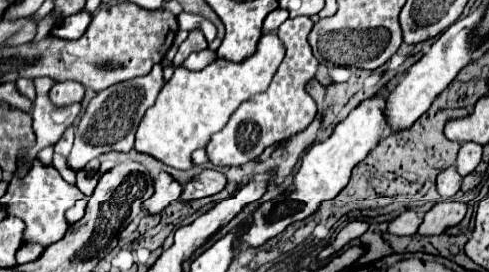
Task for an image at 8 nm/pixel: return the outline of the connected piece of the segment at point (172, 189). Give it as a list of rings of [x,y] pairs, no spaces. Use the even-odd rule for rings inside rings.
[[[159,173],[159,177],[155,179],[155,193],[151,199],[145,201],[145,207],[149,213],[159,213],[163,211],[169,203],[173,203],[175,199],[179,199],[183,185],[173,179],[169,173]]]

